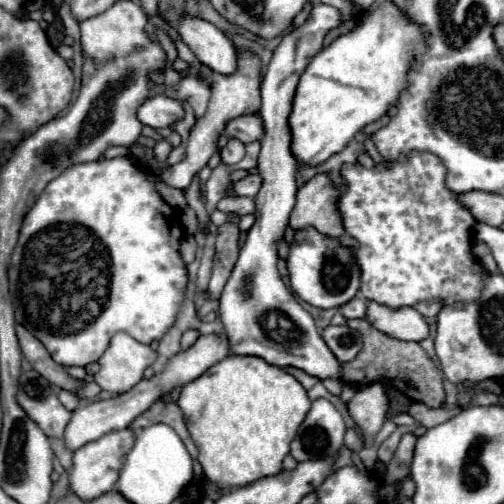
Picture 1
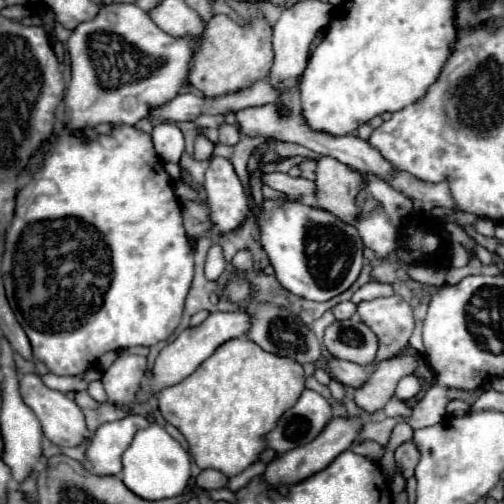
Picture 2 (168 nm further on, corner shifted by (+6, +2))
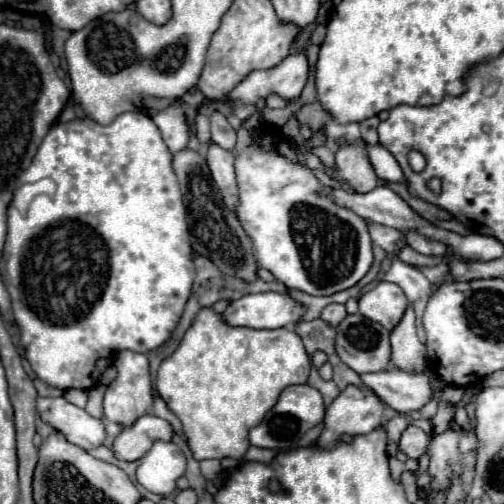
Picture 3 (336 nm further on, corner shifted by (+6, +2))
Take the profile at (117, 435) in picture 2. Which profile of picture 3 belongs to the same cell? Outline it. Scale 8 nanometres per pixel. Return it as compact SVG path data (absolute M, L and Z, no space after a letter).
M146 414L132 428L122 430L114 442L114 452L120 460L138 460L152 448L156 440L170 442L172 434L174 430L168 420Z

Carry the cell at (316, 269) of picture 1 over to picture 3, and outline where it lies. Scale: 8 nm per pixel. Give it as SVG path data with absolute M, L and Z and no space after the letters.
M242 124L236 130L236 146L232 150L238 182L236 216L254 244L256 258L262 268L270 270L274 278L290 290L302 290L312 296L328 296L352 288L360 278L368 274L374 262L368 222L354 214L350 208L338 206L332 194L322 192L324 184L314 176L308 166L290 162L282 154L278 154L280 140L282 132L274 126L246 128Z

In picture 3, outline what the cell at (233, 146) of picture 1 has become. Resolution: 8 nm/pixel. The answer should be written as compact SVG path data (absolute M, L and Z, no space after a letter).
M212 112L210 114L210 130L212 130L212 142L226 148L226 150L232 150L234 148L234 142L236 142L236 132L234 128L228 124L226 116L222 112Z

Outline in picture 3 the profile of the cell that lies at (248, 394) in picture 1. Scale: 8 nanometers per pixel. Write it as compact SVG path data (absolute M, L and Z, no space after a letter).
M208 306L194 316L174 354L162 360L156 390L180 418L196 460L240 460L250 448L246 430L264 418L286 386L306 384L308 374L310 356L296 332L230 326Z

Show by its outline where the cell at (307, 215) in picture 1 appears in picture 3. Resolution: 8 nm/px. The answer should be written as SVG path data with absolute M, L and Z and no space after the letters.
M362 140L350 142L340 148L336 152L336 166L338 174L346 178L346 182L360 194L370 192L378 186L378 176L370 164L366 142Z

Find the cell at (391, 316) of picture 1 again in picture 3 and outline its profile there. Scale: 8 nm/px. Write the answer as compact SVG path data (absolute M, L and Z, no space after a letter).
M382 280L372 290L364 292L360 296L358 306L360 306L362 316L392 330L400 322L406 306L408 306L408 300L400 286Z

